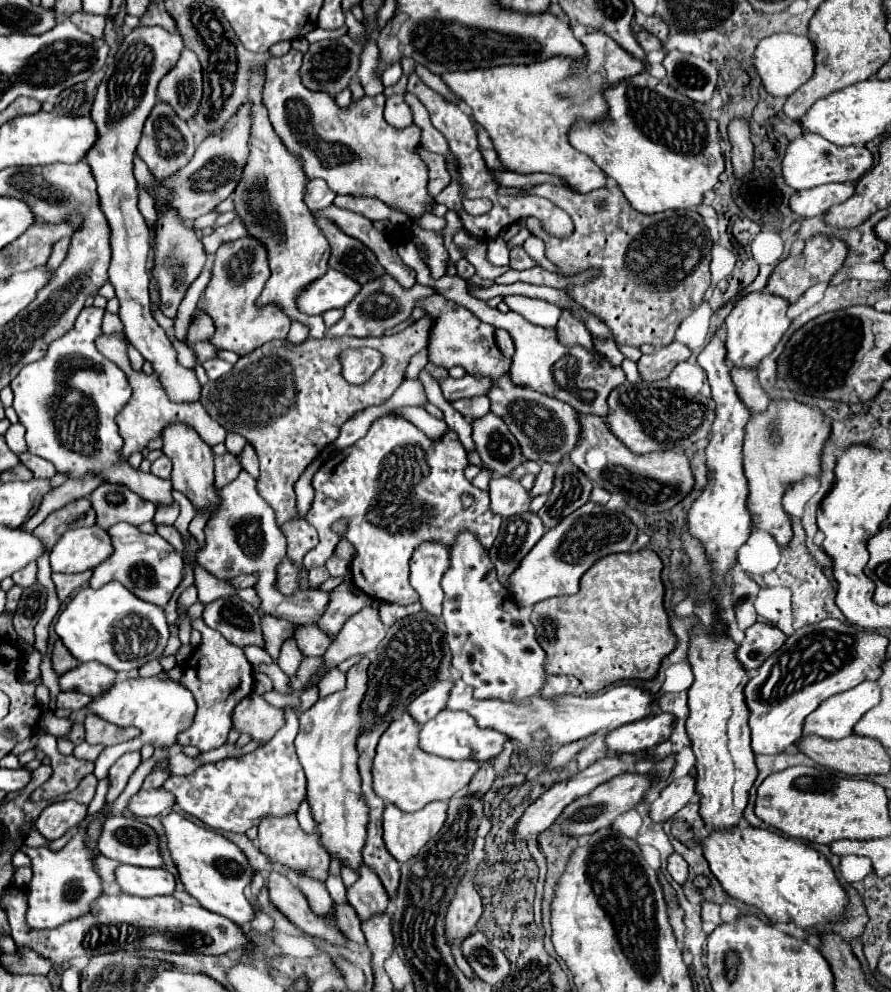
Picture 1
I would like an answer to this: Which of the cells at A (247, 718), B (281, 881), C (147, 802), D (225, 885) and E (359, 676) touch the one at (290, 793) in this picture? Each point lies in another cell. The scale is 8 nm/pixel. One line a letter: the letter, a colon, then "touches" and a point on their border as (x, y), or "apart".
A: touches (278, 729)
B: apart
C: touches (172, 794)
D: touches (214, 829)
E: touches (297, 756)

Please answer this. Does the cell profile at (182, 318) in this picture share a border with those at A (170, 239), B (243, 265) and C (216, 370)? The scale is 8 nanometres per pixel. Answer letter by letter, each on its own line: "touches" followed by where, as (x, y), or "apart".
A: touches (188, 287)
B: touches (206, 285)
C: apart

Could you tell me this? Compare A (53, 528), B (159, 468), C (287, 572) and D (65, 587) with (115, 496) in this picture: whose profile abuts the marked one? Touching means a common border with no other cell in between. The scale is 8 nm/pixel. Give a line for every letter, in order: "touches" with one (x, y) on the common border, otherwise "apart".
A: touches (93, 509)
B: apart
C: apart
D: apart

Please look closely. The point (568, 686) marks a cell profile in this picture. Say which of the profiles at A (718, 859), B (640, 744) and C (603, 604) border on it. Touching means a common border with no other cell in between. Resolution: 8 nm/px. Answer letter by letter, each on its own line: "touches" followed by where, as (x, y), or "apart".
A: apart
B: apart
C: touches (566, 674)

